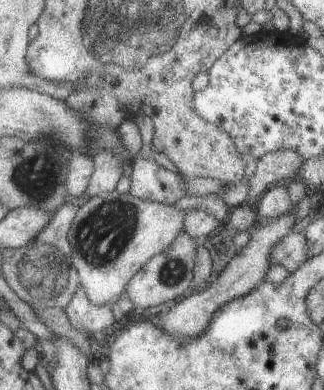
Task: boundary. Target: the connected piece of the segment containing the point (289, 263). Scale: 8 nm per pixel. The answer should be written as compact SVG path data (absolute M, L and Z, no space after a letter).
M289 232L277 240L270 252L270 265L283 266L288 273L295 271L308 258L308 245L303 233Z

